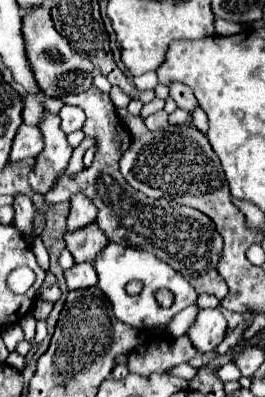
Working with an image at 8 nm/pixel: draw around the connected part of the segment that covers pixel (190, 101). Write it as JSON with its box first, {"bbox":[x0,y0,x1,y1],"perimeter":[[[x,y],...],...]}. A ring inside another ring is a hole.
{"bbox":[170,82,196,110],"perimeter":[[[172,82],[170,86],[170,96],[174,98],[174,102],[184,108],[184,110],[192,110],[196,106],[196,98],[192,94],[192,90],[186,86],[186,84],[180,84],[180,82]]]}

